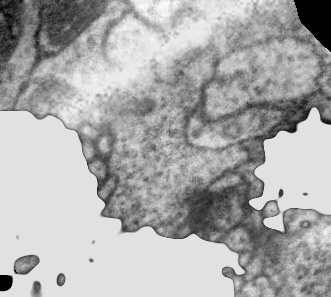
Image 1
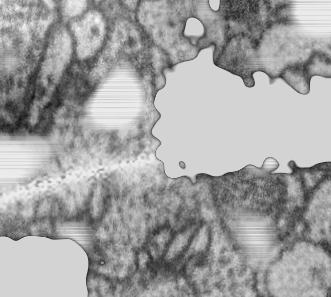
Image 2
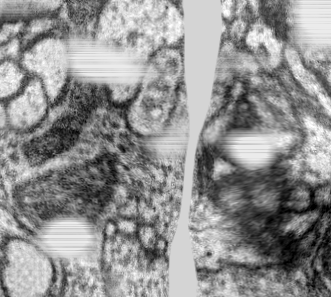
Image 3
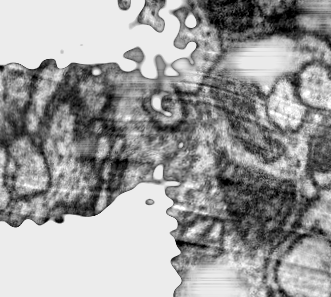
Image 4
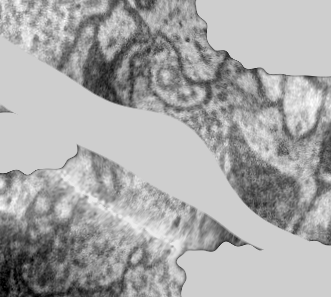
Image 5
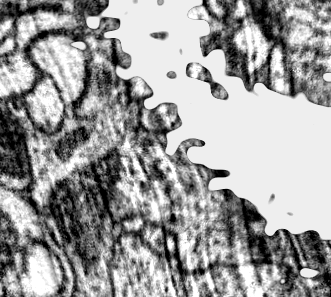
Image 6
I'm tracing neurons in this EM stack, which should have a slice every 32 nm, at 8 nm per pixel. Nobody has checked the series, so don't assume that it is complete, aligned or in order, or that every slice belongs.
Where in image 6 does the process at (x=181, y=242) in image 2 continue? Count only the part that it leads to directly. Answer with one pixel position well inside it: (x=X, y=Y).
(x=135, y=226)

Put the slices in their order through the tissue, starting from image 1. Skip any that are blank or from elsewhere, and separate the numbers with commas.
1, 5, 6, 3, 4, 2

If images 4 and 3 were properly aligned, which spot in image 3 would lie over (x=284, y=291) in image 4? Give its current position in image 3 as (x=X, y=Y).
(x=49, y=292)

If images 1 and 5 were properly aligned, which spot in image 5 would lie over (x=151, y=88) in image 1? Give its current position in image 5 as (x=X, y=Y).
(x=246, y=124)

